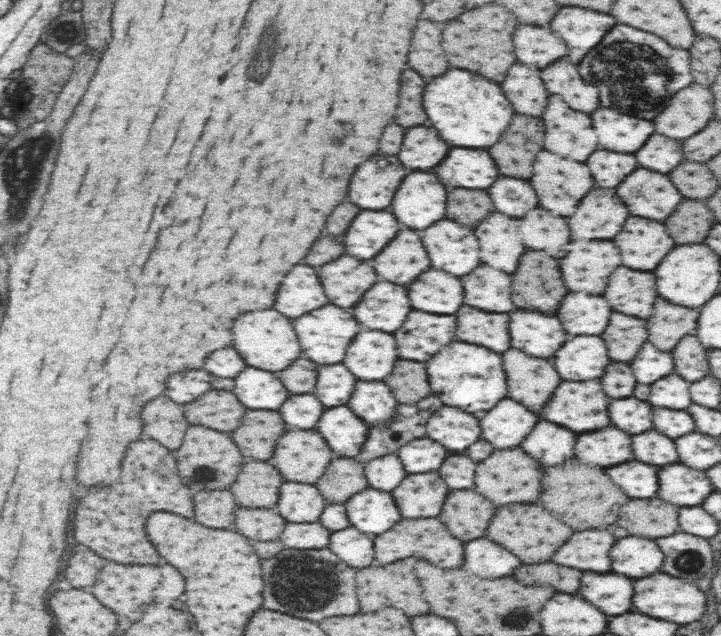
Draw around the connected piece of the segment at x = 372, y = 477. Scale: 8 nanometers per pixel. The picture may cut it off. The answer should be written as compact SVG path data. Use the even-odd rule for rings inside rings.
M386 454L363 463L363 472L370 487L391 492L408 474L397 454Z

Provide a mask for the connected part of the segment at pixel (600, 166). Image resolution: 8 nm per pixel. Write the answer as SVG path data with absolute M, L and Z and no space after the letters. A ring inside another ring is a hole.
M596 150L588 158L588 166L592 170L594 180L600 188L614 188L618 186L630 172L638 168L638 162L632 154Z

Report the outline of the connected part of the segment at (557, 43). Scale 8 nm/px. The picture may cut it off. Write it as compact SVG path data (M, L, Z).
M520 24L514 32L514 46L520 62L536 68L546 68L568 54L562 38L554 30L540 26Z

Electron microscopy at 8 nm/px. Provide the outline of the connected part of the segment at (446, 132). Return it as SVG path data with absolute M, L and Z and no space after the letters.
M448 70L446 74L434 78L424 90L424 110L426 110L432 126L436 130L440 130L442 140L446 140L452 146L462 146L462 148L488 148L488 146L496 144L514 116L512 104L508 102L508 98L500 90L500 86L478 74L472 74L468 70Z

